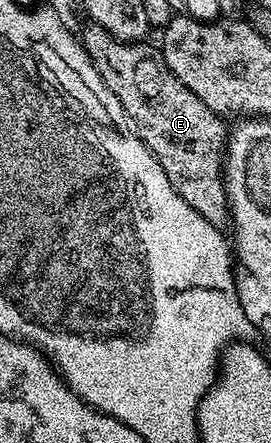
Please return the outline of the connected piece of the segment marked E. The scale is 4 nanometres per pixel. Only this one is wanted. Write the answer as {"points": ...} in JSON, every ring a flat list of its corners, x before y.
{"points":[[93,22,87,25,80,32,82,47,94,61,94,66,102,75,102,81,106,83,108,90,112,90,112,94,126,111,127,121,136,129,136,135,154,155,156,162,160,162,164,174,168,174,168,182,172,182,176,194,180,194,180,198,184,198,184,202,188,202,188,206,192,206,192,210,196,210,200,218,219,226,225,225,230,218,230,207,226,204,226,183,222,181,224,149,228,138,227,125,222,125,219,115,200,98,196,98,196,94,192,94,192,90,188,90,184,82,177,80,170,73,170,67,145,48,145,43,117,40,100,25]]}

